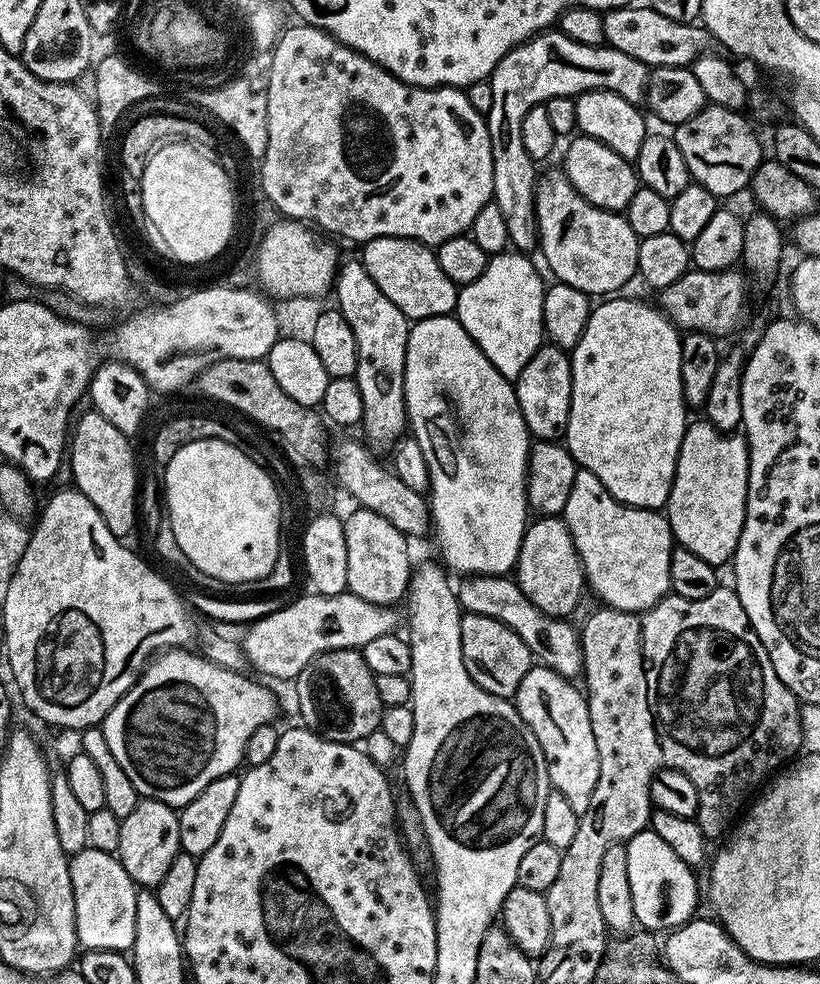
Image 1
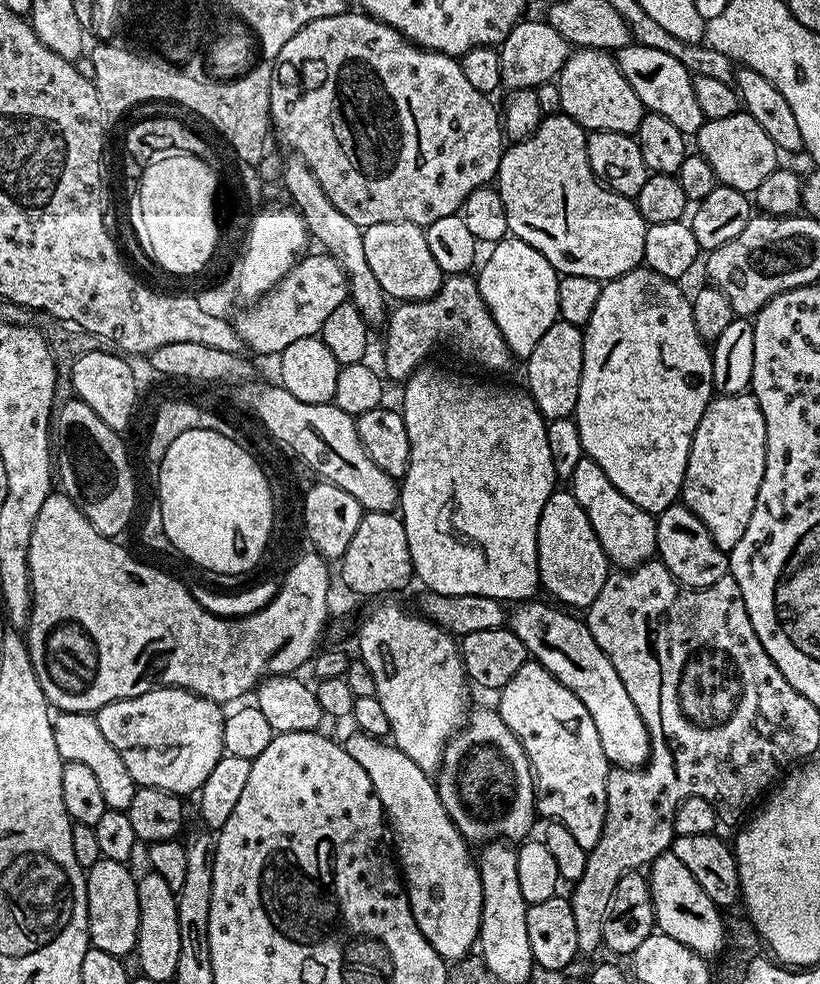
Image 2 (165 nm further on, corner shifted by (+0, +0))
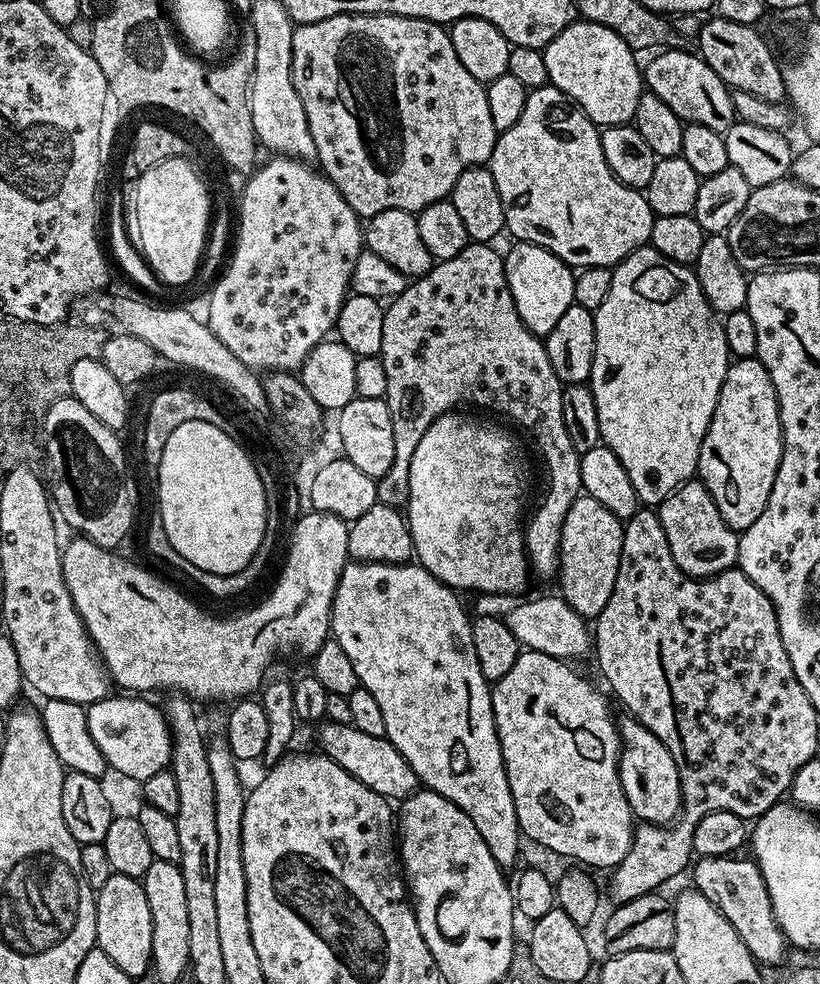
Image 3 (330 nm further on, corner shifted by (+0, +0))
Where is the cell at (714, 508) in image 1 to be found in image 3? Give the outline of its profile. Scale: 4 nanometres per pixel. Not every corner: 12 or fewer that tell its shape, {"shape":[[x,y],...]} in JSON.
{"shape":[[755,356],[726,370],[696,471],[736,533],[754,526],[783,449]]}

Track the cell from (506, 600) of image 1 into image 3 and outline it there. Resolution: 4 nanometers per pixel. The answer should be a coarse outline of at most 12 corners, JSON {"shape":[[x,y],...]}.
{"shape":[[620,720],[620,781],[633,817],[680,814],[673,749]]}

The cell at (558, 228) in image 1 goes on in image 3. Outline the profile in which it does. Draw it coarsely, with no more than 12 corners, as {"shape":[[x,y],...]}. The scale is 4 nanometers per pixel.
{"shape":[[551,82],[490,167],[504,226],[613,269],[656,216]]}

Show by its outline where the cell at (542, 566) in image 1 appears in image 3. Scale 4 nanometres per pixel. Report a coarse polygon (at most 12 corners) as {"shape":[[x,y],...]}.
{"shape":[[581,494],[560,535],[559,595],[595,618],[614,594],[625,521]]}

